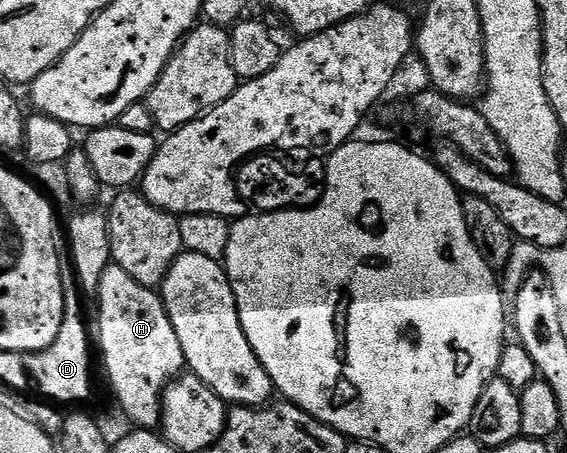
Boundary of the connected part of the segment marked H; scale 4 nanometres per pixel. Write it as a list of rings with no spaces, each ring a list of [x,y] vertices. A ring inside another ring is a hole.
[[[114,263],[102,271],[102,283],[98,283],[94,301],[100,304],[100,353],[104,356],[104,369],[108,372],[112,393],[121,411],[133,421],[133,426],[155,430],[160,424],[160,403],[165,389],[186,369],[182,343],[178,343],[178,335],[174,331],[174,323],[170,323],[170,315],[166,315],[164,301],[156,289],[142,287],[138,279],[130,279],[130,275]]]

